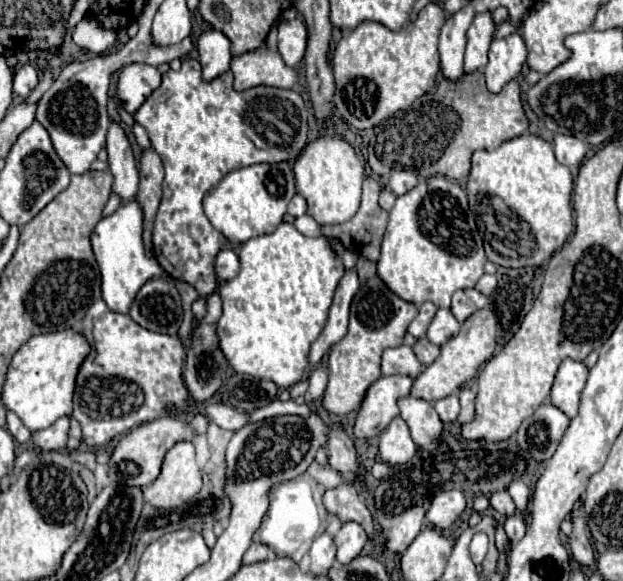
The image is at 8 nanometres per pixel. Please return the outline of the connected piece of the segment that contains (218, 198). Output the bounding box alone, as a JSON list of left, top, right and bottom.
[204,162,296,244]

